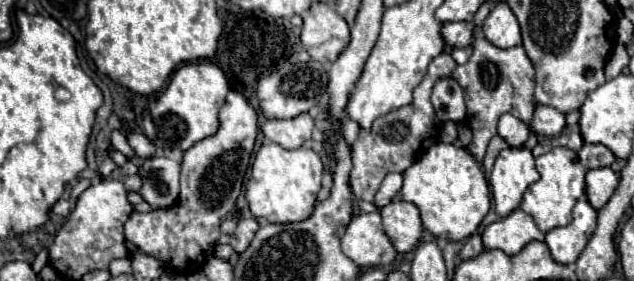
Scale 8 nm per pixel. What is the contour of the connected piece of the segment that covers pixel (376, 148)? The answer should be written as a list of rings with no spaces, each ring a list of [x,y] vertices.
[[[441,52],[429,64],[429,70],[423,82],[413,90],[411,104],[399,110],[387,112],[387,116],[379,116],[379,120],[375,120],[375,124],[371,126],[371,132],[359,130],[359,136],[353,144],[353,170],[351,170],[351,190],[357,200],[373,202],[383,178],[389,172],[405,172],[417,160],[417,154],[423,152],[425,138],[435,138],[437,142],[437,120],[435,120],[433,104],[431,104],[431,90],[437,80],[451,76],[455,68],[457,64],[453,56],[447,52]]]

